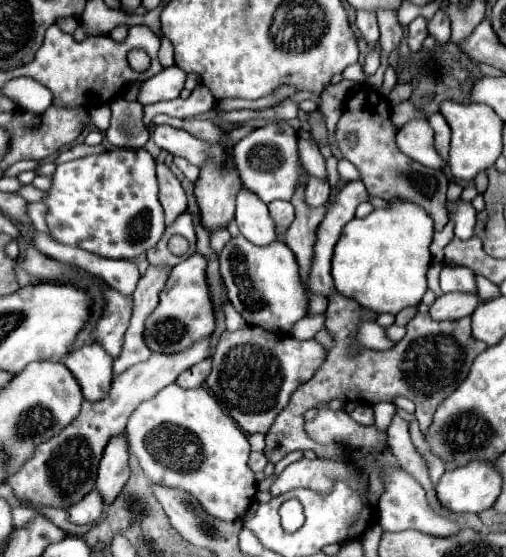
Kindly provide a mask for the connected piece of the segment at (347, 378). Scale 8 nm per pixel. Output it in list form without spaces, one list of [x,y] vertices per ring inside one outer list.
[[[334,292],[328,296],[328,320],[326,328],[334,336],[334,348],[328,350],[324,364],[316,370],[316,374],[302,384],[292,396],[288,406],[278,414],[270,432],[266,434],[266,448],[264,454],[270,462],[282,460],[286,454],[294,450],[314,450],[316,456],[332,458],[338,456],[342,460],[348,458],[348,452],[340,448],[340,444],[320,444],[306,436],[304,430],[304,412],[316,406],[318,402],[330,402],[340,398],[344,402],[350,400],[364,400],[368,404],[376,402],[392,402],[398,396],[406,396],[416,404],[416,420],[420,422],[420,430],[424,432],[430,422],[436,406],[450,396],[458,384],[466,378],[472,360],[484,352],[488,346],[476,340],[470,332],[470,318],[460,320],[432,320],[432,316],[418,312],[406,326],[406,336],[396,342],[390,350],[376,352],[376,350],[362,350],[358,356],[348,356],[348,346],[354,338],[356,326],[364,320],[364,310],[354,300],[340,296]]]

